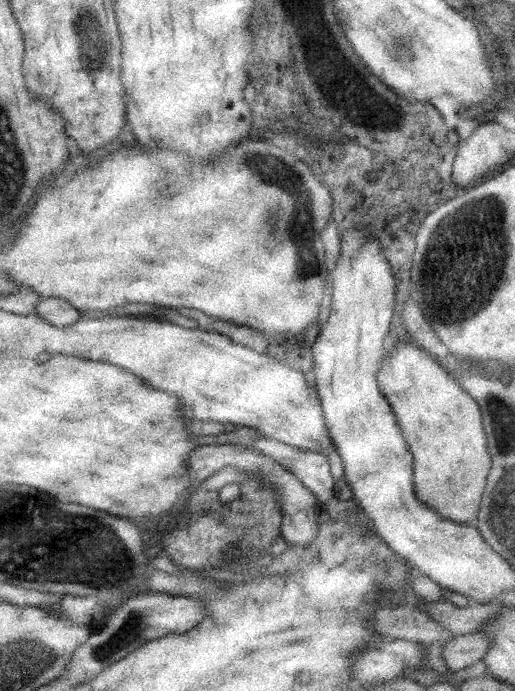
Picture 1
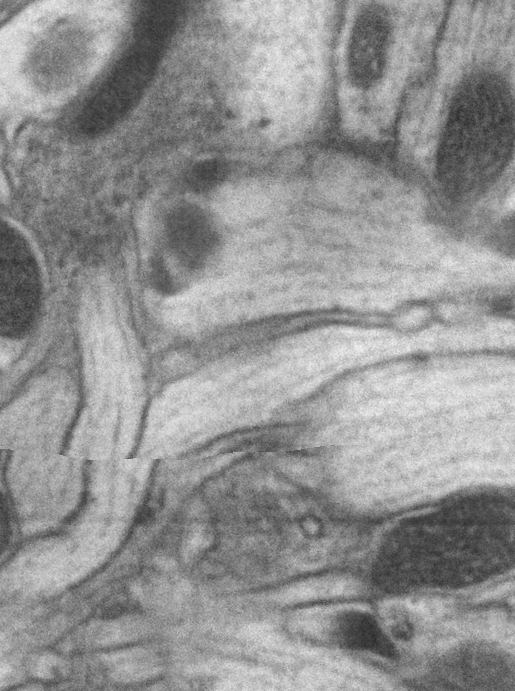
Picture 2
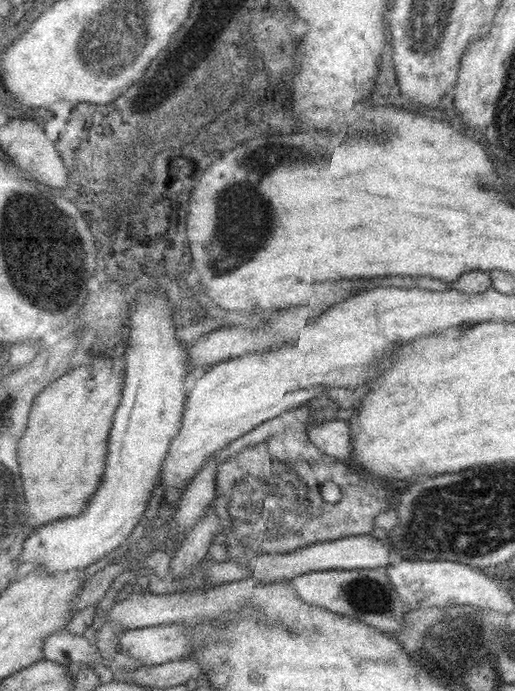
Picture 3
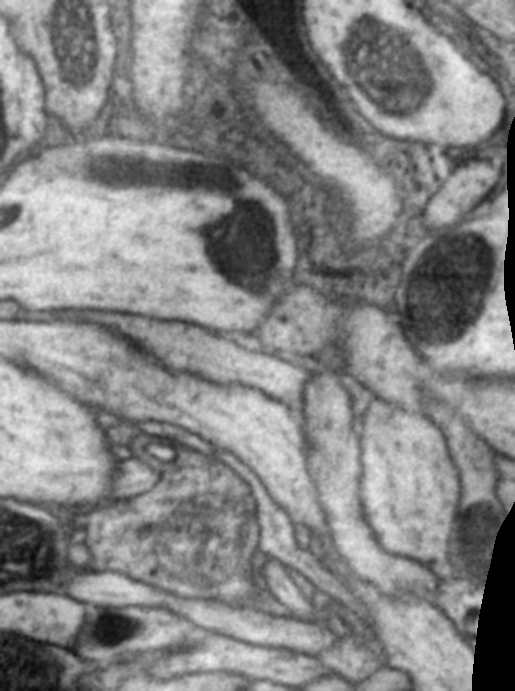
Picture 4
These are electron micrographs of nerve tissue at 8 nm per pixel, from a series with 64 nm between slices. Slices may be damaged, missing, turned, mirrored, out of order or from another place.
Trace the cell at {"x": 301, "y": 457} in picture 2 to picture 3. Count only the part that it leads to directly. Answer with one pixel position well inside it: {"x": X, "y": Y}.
{"x": 335, "y": 437}

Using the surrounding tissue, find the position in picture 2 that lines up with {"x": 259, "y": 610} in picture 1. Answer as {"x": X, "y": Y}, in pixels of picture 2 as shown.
{"x": 240, "y": 617}

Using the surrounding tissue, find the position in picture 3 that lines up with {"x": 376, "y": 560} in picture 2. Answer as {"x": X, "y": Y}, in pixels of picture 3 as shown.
{"x": 393, "y": 527}

